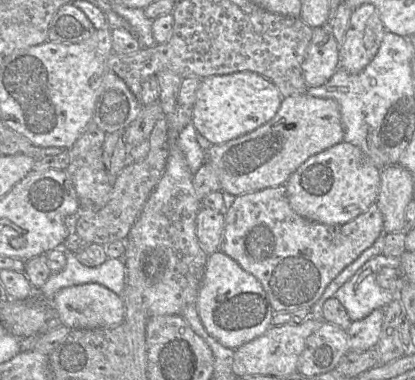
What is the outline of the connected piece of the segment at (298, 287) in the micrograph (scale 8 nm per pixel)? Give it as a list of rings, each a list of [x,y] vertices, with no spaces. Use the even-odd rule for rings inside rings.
[[[285,185],[270,187],[253,193],[237,196],[229,210],[225,211],[225,225],[220,243],[220,251],[234,259],[245,271],[256,277],[262,284],[271,306],[275,312],[295,311],[301,308],[311,308],[322,296],[327,286],[350,264],[352,264],[366,249],[371,247],[383,231],[384,219],[376,203],[357,216],[355,219],[341,224],[329,225],[315,222],[297,214],[290,206]]]

